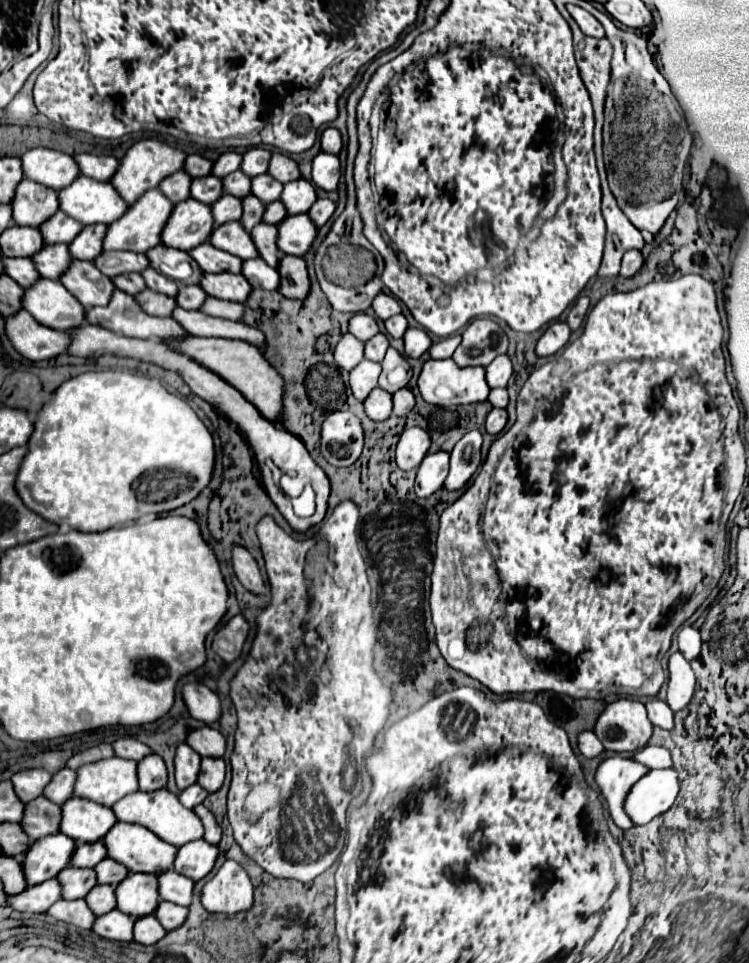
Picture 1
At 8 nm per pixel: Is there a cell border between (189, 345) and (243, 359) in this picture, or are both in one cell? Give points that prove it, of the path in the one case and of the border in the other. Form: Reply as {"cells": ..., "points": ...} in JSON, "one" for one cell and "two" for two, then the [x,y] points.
{"cells":"one","points":[[202,353]]}

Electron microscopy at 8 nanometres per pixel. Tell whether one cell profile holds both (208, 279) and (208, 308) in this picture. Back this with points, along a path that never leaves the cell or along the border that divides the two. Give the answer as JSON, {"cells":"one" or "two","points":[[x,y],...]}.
{"cells":"two","points":[[208,297],[245,303]]}

